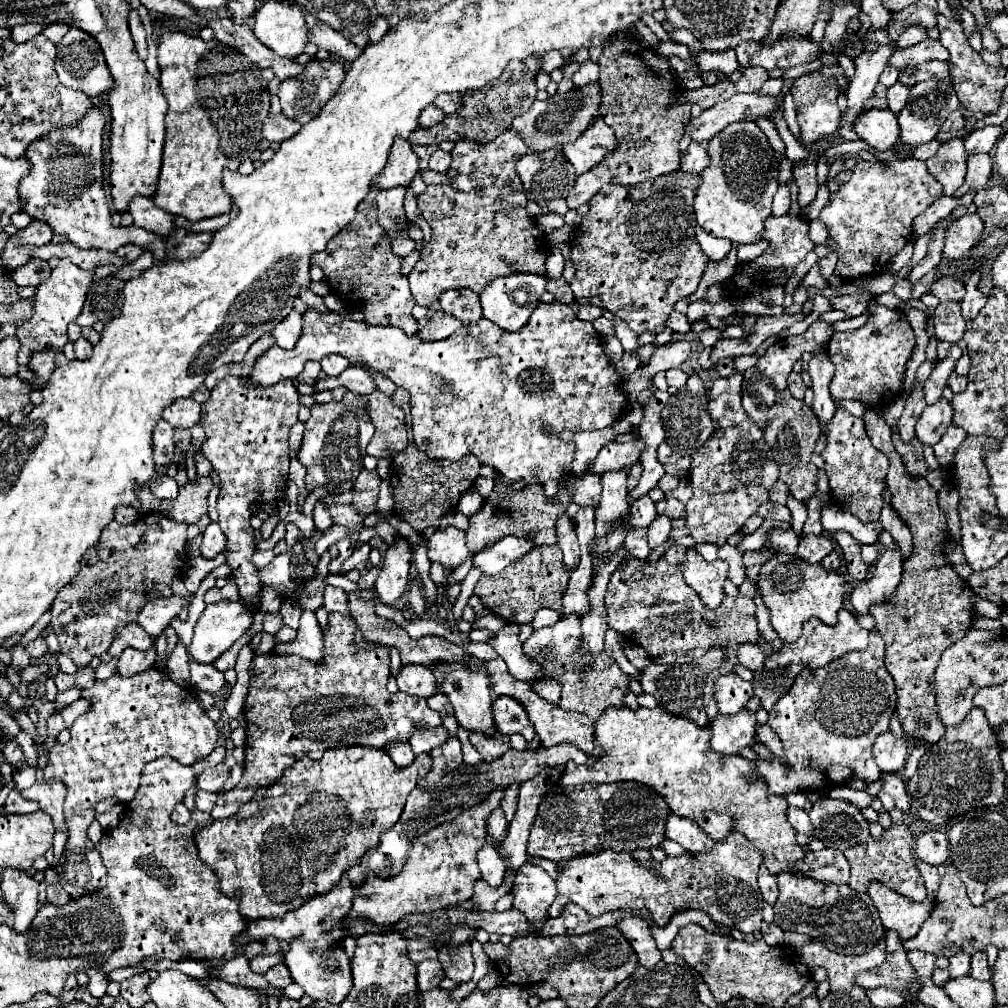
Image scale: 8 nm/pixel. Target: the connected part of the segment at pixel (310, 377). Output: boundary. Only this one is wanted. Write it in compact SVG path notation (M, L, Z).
M308 362L306 366L304 366L304 370L302 370L302 374L298 376L298 380L300 382L306 382L306 384L312 384L312 382L316 382L318 380L318 374L320 374L320 362Z

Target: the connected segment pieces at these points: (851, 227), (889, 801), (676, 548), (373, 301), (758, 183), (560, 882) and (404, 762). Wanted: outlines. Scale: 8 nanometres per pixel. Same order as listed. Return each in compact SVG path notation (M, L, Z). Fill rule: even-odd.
M916 158L884 164L858 162L852 168L850 180L842 182L840 190L830 194L828 204L820 212L820 222L838 246L834 274L844 280L854 280L884 272L890 258L908 242L912 220L940 196L940 182L928 174L926 164Z
M882 774L884 776L884 786L878 792L878 798L882 800L884 808L888 812L900 810L902 814L910 814L910 798L906 794L906 786L898 774Z
M674 544L672 548L668 548L668 552L664 556L660 556L658 560L654 560L654 562L632 558L630 554L626 554L626 562L620 566L620 570L616 570L616 574L612 574L610 584L608 584L608 594L606 594L608 626L612 630L616 630L618 634L624 634L628 642L640 644L646 650L646 654L650 656L650 660L656 662L656 664L674 664L680 656L700 658L710 648L718 646L718 642L734 642L734 649L730 645L724 645L729 650L728 659L724 661L718 670L708 674L706 684L704 684L702 700L704 700L706 714L712 720L718 714L716 700L714 700L714 680L720 674L736 673L734 670L734 664L738 663L736 646L740 642L758 642L760 640L758 622L756 622L756 604L748 596L726 596L716 610L708 608L706 604L702 604L698 594L684 582L684 576L682 576L684 558L686 558L686 548L680 546L680 544Z
M368 194L360 206L352 224L348 224L324 252L312 256L312 264L324 270L324 280L342 302L360 306L364 322L368 324L390 324L404 330L404 334L418 334L418 322L410 314L416 302L408 290L408 278L400 274L402 258L392 252L390 236L378 226L376 220L376 194Z
M734 122L728 124L720 134L708 142L708 154L712 158L710 166L702 172L702 184L696 190L694 212L698 226L720 238L728 238L734 244L756 244L760 234L764 234L764 222L772 216L772 198L778 190L778 158L766 138L766 134L754 122Z
M732 832L724 842L716 842L714 850L700 854L686 854L656 862L660 876L638 866L628 852L594 850L580 854L568 862L556 862L558 896L548 908L552 918L560 916L564 906L574 902L590 916L600 916L616 908L648 908L658 926L666 926L672 914L686 904L710 914L726 926L738 926L742 932L756 932L762 922L762 898L756 884L762 862L760 850L742 832Z
M392 742L392 746L388 746L388 750L384 750L384 752L400 766L408 766L416 758L406 742Z

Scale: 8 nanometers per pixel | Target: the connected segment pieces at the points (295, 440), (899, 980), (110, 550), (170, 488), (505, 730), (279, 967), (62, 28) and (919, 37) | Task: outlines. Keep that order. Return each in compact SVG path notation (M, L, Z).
M298 421L292 426L289 434L290 458L296 458L304 436L305 424Z
M886 930L884 942L886 942L886 960L884 960L884 964L880 968L858 974L856 982L862 988L880 988L882 986L882 988L900 992L902 996L916 998L920 994L922 986L918 984L918 990L910 992L910 986L912 986L912 982L918 982L918 976L916 976L908 956L906 956L906 950L900 942L900 936L892 930Z
M146 514L140 516L134 524L118 524L112 520L100 534L100 540L88 554L84 554L84 562L76 578L60 590L56 596L50 614L52 614L52 630L60 640L62 654L72 658L76 666L88 664L94 656L102 656L112 640L116 638L116 628L126 626L128 622L136 620L138 610L154 598L166 598L172 596L172 580L182 572L182 568L188 562L186 554L186 530L188 524L184 522L172 522L172 518L166 518L162 514Z
M158 474L152 482L150 482L150 490L156 498L164 500L164 498L176 498L178 494L178 484L174 478L170 478L168 474Z
M502 696L494 700L494 722L500 734L522 734L526 740L534 740L536 730L532 730L532 722L528 722L528 714L524 714L524 706L520 706L514 698Z
M280 962L280 964L276 964L276 966L272 966L266 974L264 974L264 978L268 980L268 984L272 986L272 988L284 988L284 986L288 986L290 982L292 982L292 978L290 978L290 974L288 974L288 968Z
M56 22L56 24L46 26L42 34L44 34L48 40L52 40L52 42L56 44L56 42L60 42L60 40L62 40L62 36L68 32L68 28L70 28L70 26L68 26L68 24L64 24L64 22Z
M908 26L908 30L904 30L904 34L900 34L900 38L898 38L898 48L910 48L910 46L922 42L924 38L928 38L928 30L926 28Z

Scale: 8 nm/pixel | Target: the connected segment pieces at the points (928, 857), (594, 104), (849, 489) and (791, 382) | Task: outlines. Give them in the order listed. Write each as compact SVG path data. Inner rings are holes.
M928 830L916 838L914 856L926 864L938 866L948 858L948 838L940 830Z
M588 84L574 88L564 96L550 96L548 100L534 100L534 104L520 116L514 118L512 128L524 138L530 152L544 152L548 148L562 150L562 144L574 142L586 126L600 114L600 88L598 84Z
M838 406L834 418L828 424L828 446L822 452L826 460L826 474L830 480L830 490L836 502L860 518L862 522L876 522L882 510L882 490L886 488L886 472L888 472L888 458L884 454L876 454L872 446L864 422L854 418L846 408Z
M792 372L792 374L790 374L790 378L788 378L788 390L792 392L792 396L794 396L794 398L798 398L798 400L802 400L802 398L804 398L806 386L804 386L804 382L802 382L800 374L796 374L796 372Z

